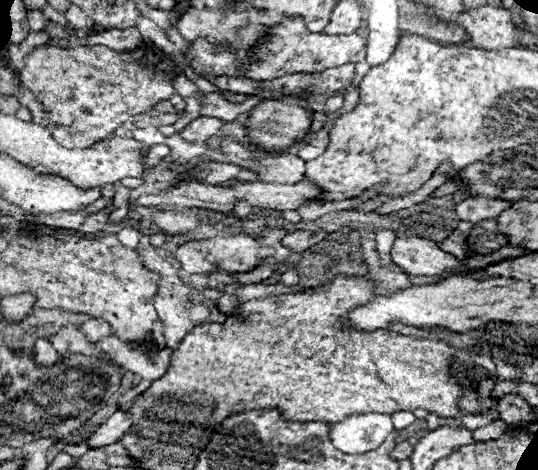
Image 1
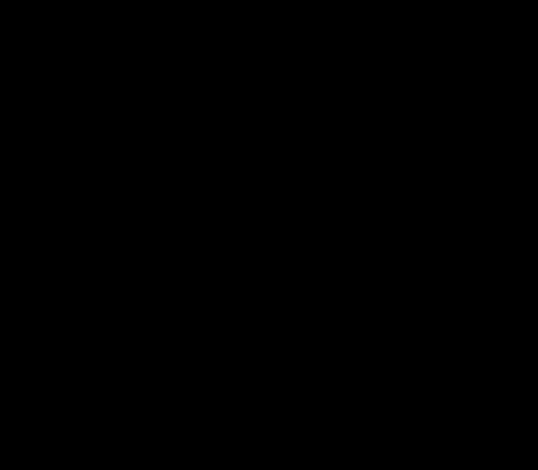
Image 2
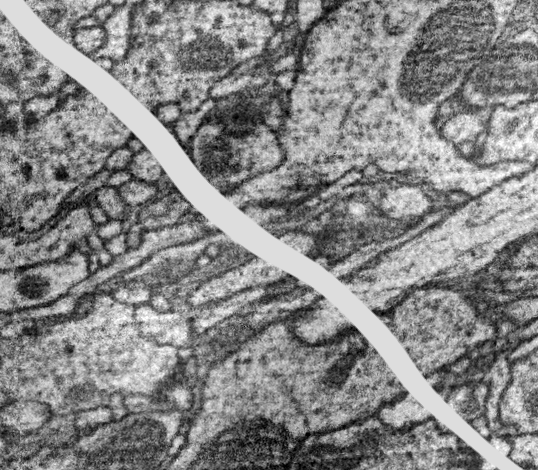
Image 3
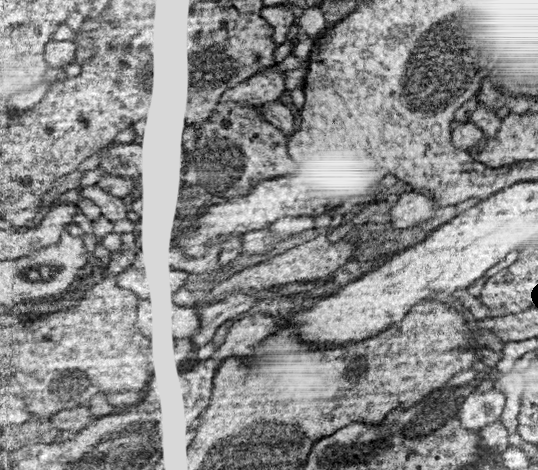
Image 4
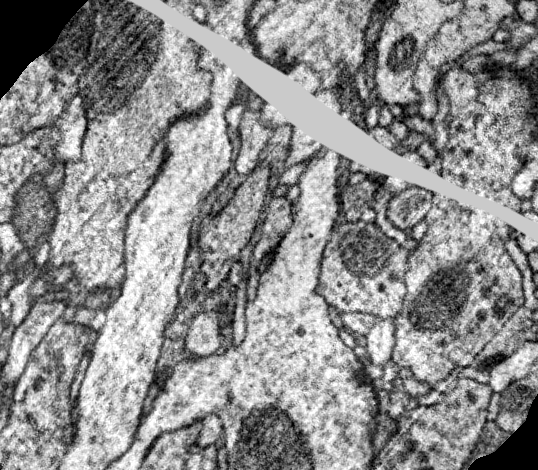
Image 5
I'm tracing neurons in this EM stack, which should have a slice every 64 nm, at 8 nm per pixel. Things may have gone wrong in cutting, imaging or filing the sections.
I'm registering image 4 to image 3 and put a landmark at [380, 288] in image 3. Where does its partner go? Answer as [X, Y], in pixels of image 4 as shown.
[391, 295]

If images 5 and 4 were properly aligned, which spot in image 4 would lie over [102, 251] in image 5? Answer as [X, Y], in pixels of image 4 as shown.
[411, 340]

